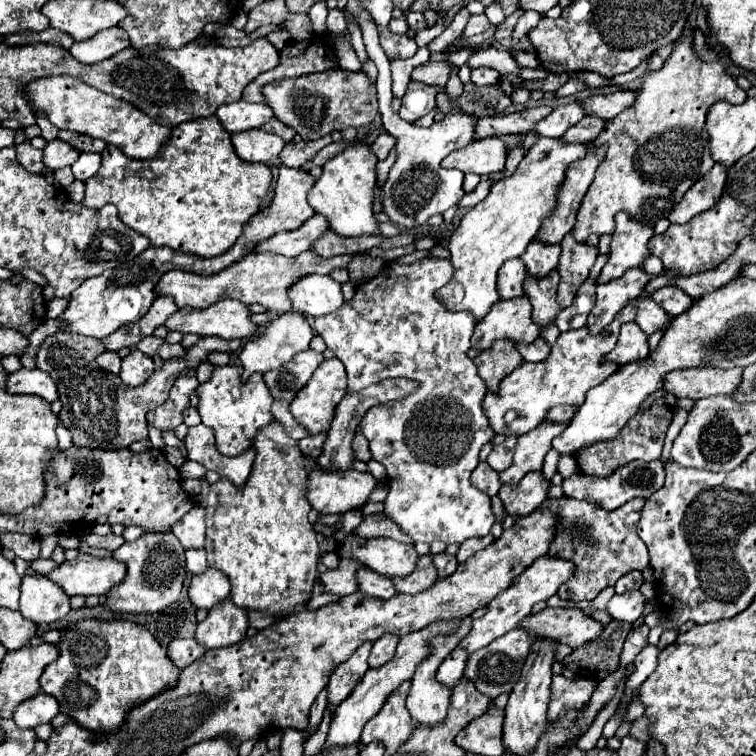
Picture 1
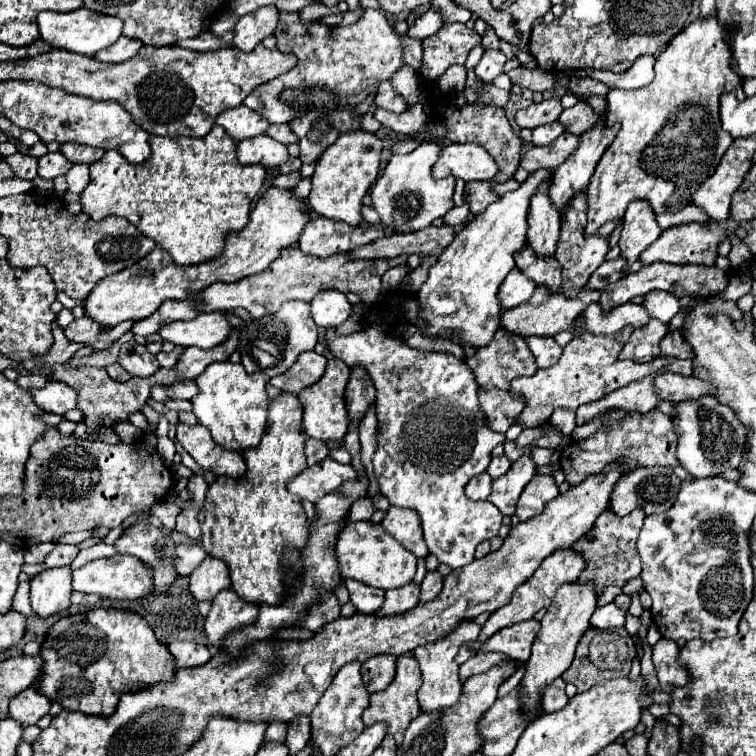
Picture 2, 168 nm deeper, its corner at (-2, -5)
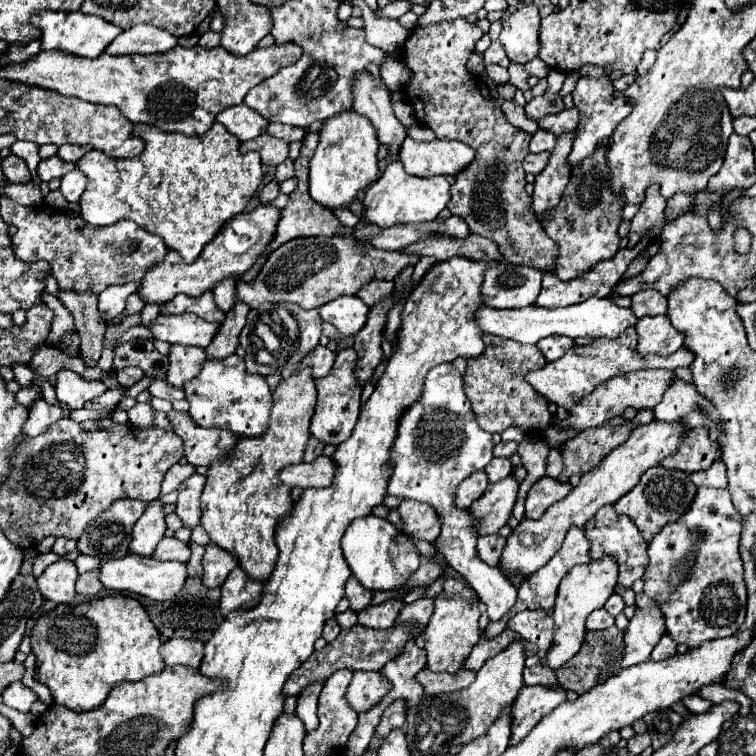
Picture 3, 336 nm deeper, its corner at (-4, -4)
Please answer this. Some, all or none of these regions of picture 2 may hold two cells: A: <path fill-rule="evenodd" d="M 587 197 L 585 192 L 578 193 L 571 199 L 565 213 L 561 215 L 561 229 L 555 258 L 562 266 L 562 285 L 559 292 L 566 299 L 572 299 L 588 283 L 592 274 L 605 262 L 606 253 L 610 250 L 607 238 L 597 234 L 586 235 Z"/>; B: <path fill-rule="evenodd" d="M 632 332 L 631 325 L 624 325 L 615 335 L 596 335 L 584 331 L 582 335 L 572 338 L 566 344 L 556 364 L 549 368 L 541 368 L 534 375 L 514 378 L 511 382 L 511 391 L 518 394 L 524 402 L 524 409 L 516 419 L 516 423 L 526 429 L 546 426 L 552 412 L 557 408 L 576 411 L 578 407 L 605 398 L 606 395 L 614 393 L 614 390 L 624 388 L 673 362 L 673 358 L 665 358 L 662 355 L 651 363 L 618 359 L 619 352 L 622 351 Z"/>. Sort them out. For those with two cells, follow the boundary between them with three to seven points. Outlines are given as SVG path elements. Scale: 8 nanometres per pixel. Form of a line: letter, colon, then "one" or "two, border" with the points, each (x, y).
A: one
B: one

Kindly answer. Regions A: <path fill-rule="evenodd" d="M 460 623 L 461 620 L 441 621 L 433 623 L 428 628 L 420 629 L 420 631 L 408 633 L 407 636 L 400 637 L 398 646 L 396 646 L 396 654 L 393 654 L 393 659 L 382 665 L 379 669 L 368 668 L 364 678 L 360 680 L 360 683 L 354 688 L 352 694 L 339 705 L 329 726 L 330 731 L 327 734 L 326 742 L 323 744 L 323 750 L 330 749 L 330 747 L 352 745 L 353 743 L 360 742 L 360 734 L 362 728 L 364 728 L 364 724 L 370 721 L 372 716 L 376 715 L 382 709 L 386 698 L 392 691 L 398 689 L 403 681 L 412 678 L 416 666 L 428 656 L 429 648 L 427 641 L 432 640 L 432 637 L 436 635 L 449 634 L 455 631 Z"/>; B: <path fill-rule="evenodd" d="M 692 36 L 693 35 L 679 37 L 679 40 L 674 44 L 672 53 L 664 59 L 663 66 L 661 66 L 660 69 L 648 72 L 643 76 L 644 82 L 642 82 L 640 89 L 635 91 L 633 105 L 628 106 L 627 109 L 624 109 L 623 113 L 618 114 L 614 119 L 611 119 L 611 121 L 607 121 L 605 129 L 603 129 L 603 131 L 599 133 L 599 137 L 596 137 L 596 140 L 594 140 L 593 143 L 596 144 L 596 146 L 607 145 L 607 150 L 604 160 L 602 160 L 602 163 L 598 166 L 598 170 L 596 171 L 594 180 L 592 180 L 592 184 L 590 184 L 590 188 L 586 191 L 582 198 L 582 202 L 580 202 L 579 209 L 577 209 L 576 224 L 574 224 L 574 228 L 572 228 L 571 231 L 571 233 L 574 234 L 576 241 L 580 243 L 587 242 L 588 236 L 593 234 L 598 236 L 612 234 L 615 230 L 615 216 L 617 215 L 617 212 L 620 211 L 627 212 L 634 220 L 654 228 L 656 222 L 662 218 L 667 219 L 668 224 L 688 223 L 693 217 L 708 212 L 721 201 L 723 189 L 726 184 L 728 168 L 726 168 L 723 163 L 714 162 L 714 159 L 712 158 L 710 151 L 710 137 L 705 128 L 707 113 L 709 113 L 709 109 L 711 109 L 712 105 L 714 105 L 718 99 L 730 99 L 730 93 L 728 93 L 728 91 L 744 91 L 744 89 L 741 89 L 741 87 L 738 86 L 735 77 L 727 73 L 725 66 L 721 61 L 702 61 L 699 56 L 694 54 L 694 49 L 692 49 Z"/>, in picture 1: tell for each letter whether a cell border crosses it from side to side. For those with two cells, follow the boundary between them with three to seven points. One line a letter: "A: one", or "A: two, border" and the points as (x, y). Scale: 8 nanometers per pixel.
A: one
B: two, border (715, 162), (683, 195), (682, 199), (666, 218)

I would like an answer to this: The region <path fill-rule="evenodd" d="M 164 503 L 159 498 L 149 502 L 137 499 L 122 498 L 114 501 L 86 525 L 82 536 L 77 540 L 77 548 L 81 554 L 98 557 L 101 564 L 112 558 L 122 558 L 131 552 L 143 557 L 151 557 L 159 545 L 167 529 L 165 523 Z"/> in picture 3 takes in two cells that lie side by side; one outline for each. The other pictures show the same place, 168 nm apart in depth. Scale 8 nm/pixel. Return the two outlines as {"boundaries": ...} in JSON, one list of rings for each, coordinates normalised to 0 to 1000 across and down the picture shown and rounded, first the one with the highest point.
{"boundaries":[[[[161,659],[151,663],[151,667],[144,668],[143,673],[132,679],[131,684],[122,687],[114,694],[108,709],[102,714],[103,729],[107,733],[130,737],[134,746],[147,742],[148,738],[161,738],[171,734],[173,731],[171,721],[175,716],[176,696],[190,679],[193,668],[194,664],[181,660]]],[[[210,659],[194,664],[190,679],[176,696],[172,729],[189,737],[200,737],[221,700],[217,665]]]]}

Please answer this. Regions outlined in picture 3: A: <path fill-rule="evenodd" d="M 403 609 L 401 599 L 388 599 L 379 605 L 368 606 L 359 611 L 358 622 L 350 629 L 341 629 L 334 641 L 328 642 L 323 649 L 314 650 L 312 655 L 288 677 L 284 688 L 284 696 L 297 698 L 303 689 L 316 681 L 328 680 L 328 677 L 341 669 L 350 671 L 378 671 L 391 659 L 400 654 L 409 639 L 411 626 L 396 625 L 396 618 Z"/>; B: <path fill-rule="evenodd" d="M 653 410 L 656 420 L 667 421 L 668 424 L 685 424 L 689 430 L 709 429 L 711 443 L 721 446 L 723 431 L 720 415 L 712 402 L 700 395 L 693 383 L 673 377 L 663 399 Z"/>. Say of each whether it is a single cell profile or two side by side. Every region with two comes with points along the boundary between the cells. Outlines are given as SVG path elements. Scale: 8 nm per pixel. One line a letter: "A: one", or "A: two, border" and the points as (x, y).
A: two, border (356, 624), (379, 629), (394, 625)
B: one

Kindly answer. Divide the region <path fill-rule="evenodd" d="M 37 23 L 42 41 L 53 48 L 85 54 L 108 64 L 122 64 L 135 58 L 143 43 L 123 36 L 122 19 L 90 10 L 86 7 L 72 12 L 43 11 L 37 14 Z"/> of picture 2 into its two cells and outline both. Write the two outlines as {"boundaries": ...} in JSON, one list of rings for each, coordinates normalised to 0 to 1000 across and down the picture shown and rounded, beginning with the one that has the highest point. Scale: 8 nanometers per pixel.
{"boundaries":[[[[114,9],[95,16],[57,15],[49,19],[49,30],[56,54],[63,56],[70,63],[91,66],[123,75],[131,66],[151,58],[157,48],[163,48],[161,25],[119,13]]],[[[157,48],[151,58],[131,66],[123,75],[143,85],[161,85],[161,82],[169,82],[179,77],[188,60],[189,57],[179,52]]]]}

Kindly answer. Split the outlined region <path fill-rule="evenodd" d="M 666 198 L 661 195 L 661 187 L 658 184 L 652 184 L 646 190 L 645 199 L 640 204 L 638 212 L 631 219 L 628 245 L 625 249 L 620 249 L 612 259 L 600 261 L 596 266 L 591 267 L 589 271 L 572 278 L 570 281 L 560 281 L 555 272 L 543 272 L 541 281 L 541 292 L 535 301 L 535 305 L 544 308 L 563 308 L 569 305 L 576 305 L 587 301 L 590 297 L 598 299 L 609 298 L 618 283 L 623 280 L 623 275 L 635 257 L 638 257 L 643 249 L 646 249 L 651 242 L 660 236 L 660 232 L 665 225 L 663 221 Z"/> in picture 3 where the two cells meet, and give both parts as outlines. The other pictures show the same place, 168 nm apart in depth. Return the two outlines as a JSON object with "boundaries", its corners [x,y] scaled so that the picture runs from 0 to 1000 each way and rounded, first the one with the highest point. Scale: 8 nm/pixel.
{"boundaries":[[[[862,243],[857,247],[851,269],[847,270],[844,280],[835,290],[829,327],[840,327],[856,311],[861,312],[862,317],[872,315],[880,298],[877,286],[881,265],[874,258],[873,245]]],[[[852,312],[851,317],[845,319],[845,323],[841,323],[840,327],[820,329],[810,343],[794,345],[788,352],[782,353],[779,358],[767,364],[767,366],[757,368],[754,372],[741,372],[735,366],[734,360],[718,360],[716,386],[708,398],[708,403],[731,409],[762,403],[762,401],[776,398],[780,393],[788,393],[791,396],[806,394],[806,390],[811,389],[815,377],[824,370],[824,364],[827,364],[827,358],[831,351],[833,351],[833,347],[840,340],[844,340],[847,333],[854,329],[862,319],[861,312]]]]}

